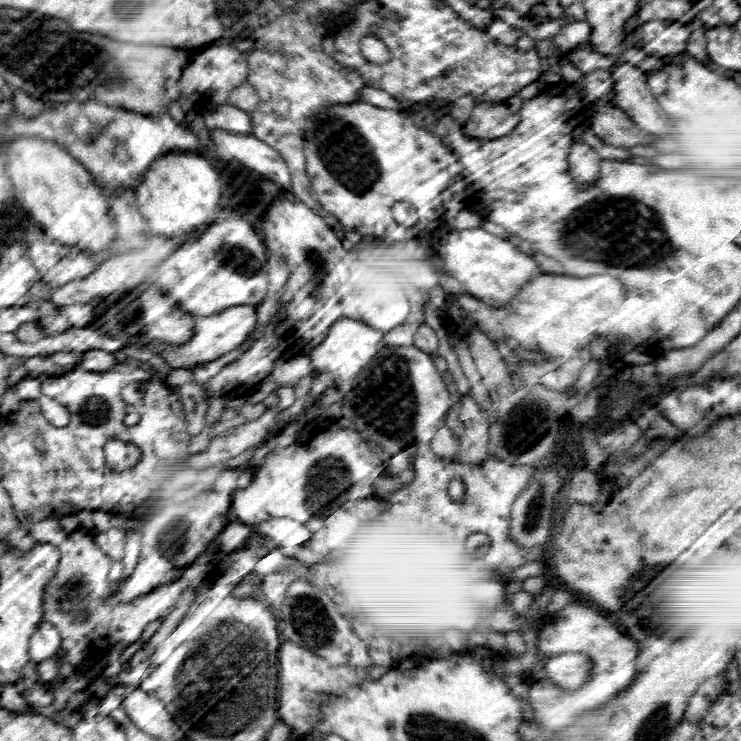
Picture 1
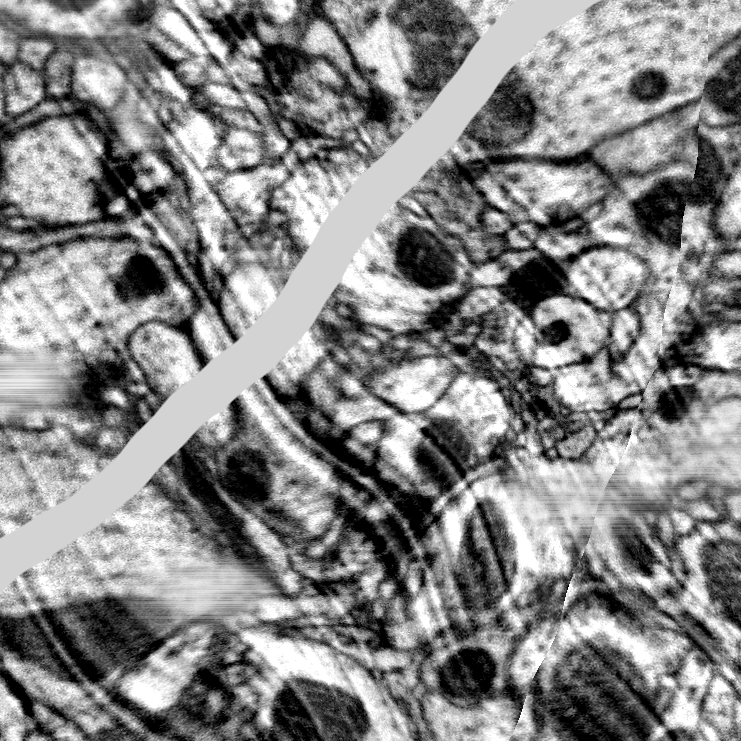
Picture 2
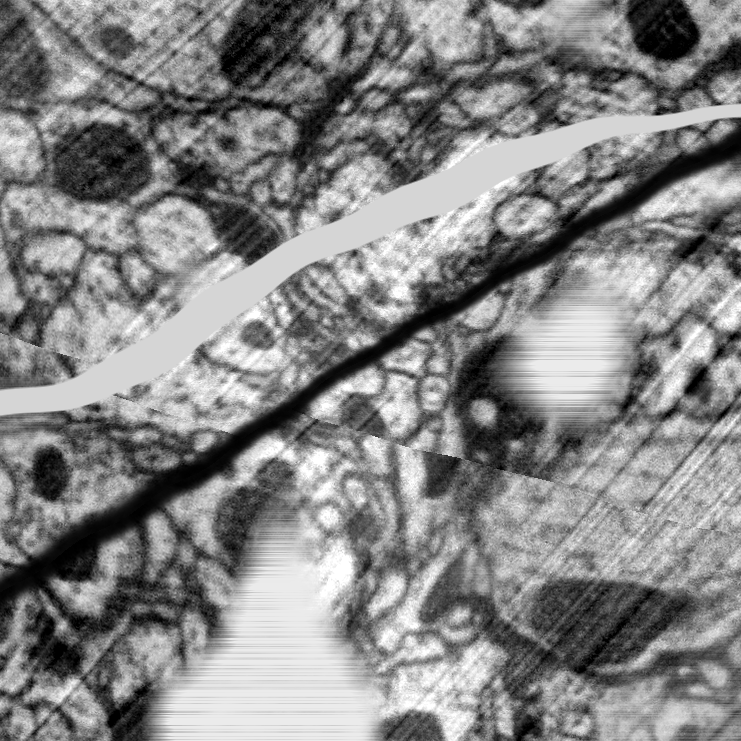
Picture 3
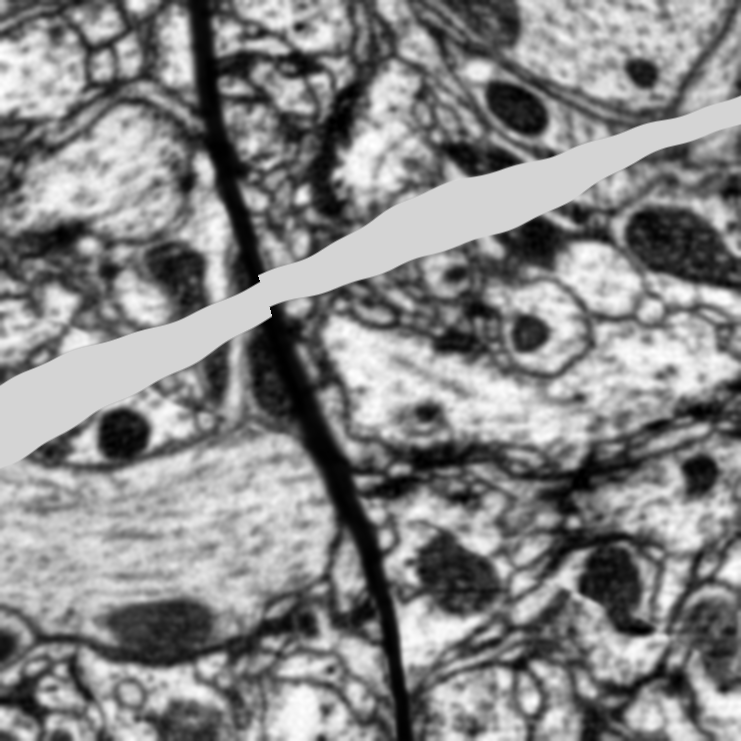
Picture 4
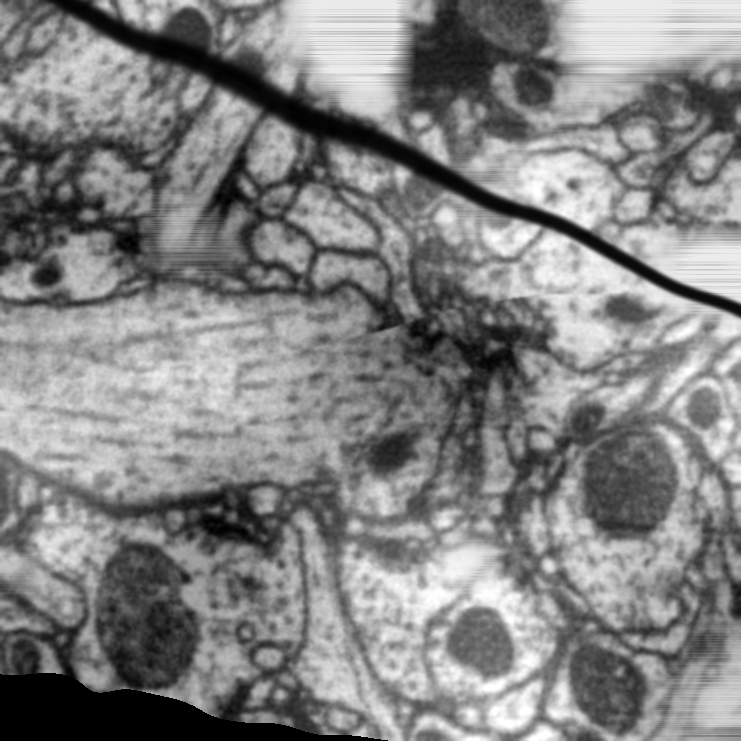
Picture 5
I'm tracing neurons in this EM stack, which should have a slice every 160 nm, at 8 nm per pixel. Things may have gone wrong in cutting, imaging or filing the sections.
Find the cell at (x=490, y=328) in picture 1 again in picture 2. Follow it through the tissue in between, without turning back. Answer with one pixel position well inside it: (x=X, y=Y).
(x=171, y=366)

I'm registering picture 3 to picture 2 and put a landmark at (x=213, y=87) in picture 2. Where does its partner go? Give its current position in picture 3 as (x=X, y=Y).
(x=520, y=122)

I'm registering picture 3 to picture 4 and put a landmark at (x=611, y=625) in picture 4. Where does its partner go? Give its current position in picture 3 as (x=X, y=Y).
(x=97, y=570)

